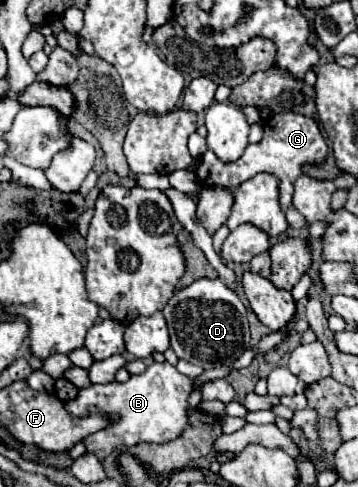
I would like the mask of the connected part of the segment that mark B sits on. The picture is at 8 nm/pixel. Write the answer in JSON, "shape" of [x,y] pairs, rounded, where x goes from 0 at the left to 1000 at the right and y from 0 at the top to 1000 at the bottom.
{"shape":[[[427,745],[394,770],[366,770],[349,786],[299,786],[299,791],[254,791],[221,799],[215,815],[187,823],[182,836],[198,852],[243,852],[243,848],[316,848],[327,860],[288,885],[249,893],[237,901],[243,926],[293,943],[321,918],[366,918],[383,910],[472,910],[511,893],[528,873],[528,811],[539,807],[545,778],[494,762],[478,745]]]}

